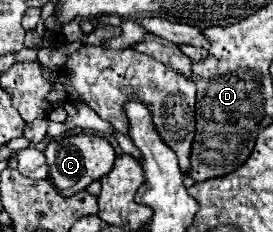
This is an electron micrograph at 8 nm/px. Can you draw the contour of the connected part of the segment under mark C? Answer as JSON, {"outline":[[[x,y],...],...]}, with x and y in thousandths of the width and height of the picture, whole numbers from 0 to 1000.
{"outline":[[[297,569],[297,578],[267,578],[267,586],[187,603],[165,629],[158,664],[165,664],[172,716],[179,716],[179,776],[194,784],[194,802],[238,853],[311,819],[333,784],[348,784],[370,759],[385,759],[414,724],[414,698],[421,698],[414,629],[377,586],[326,578],[326,569]]]}

